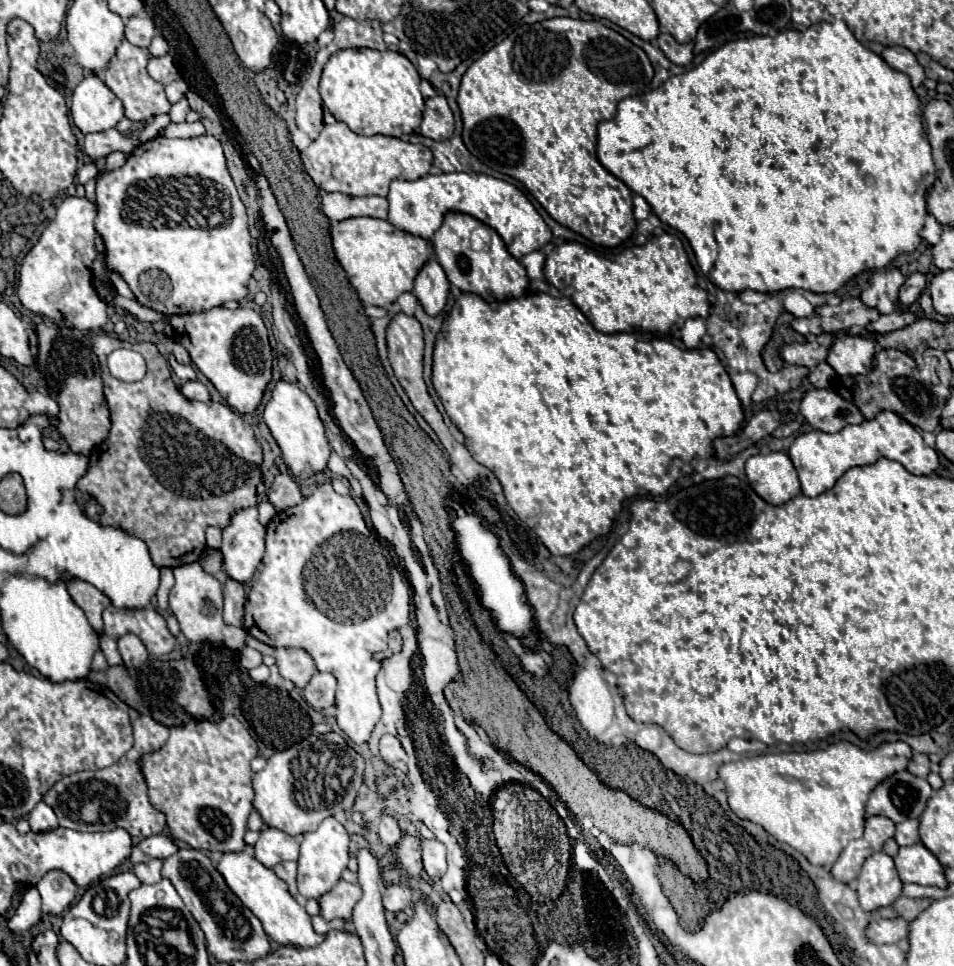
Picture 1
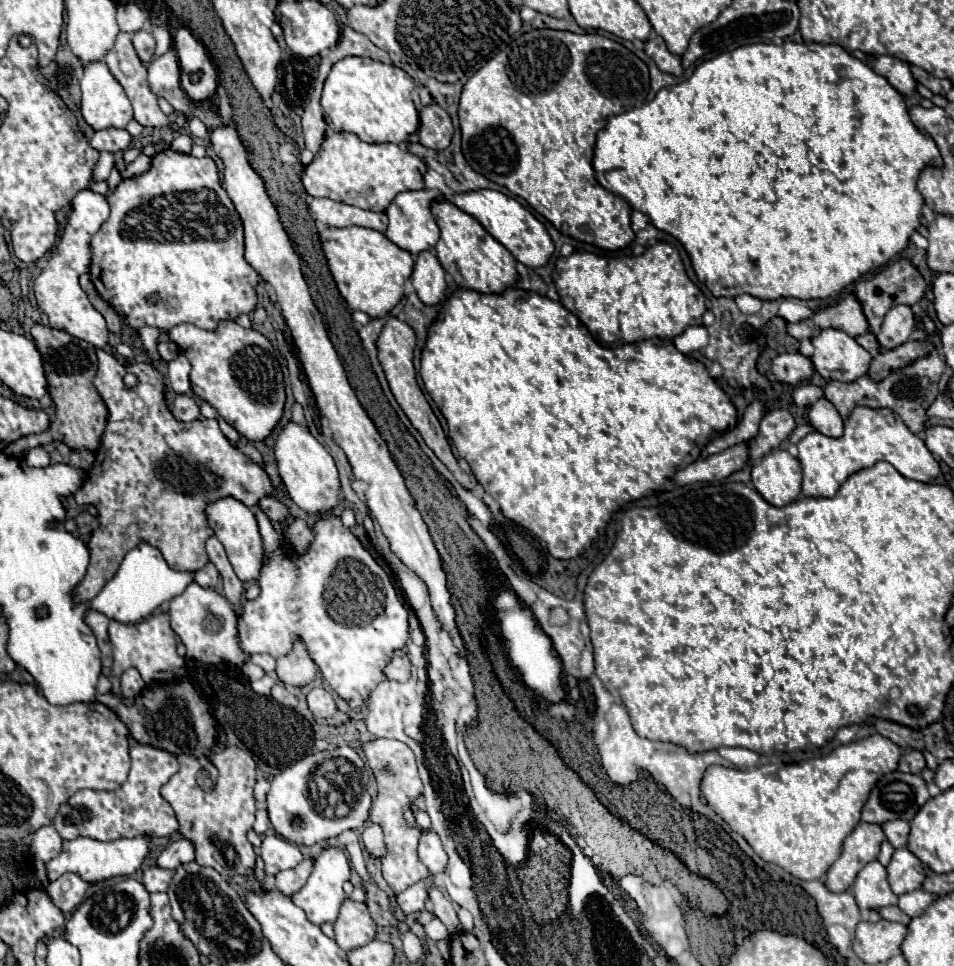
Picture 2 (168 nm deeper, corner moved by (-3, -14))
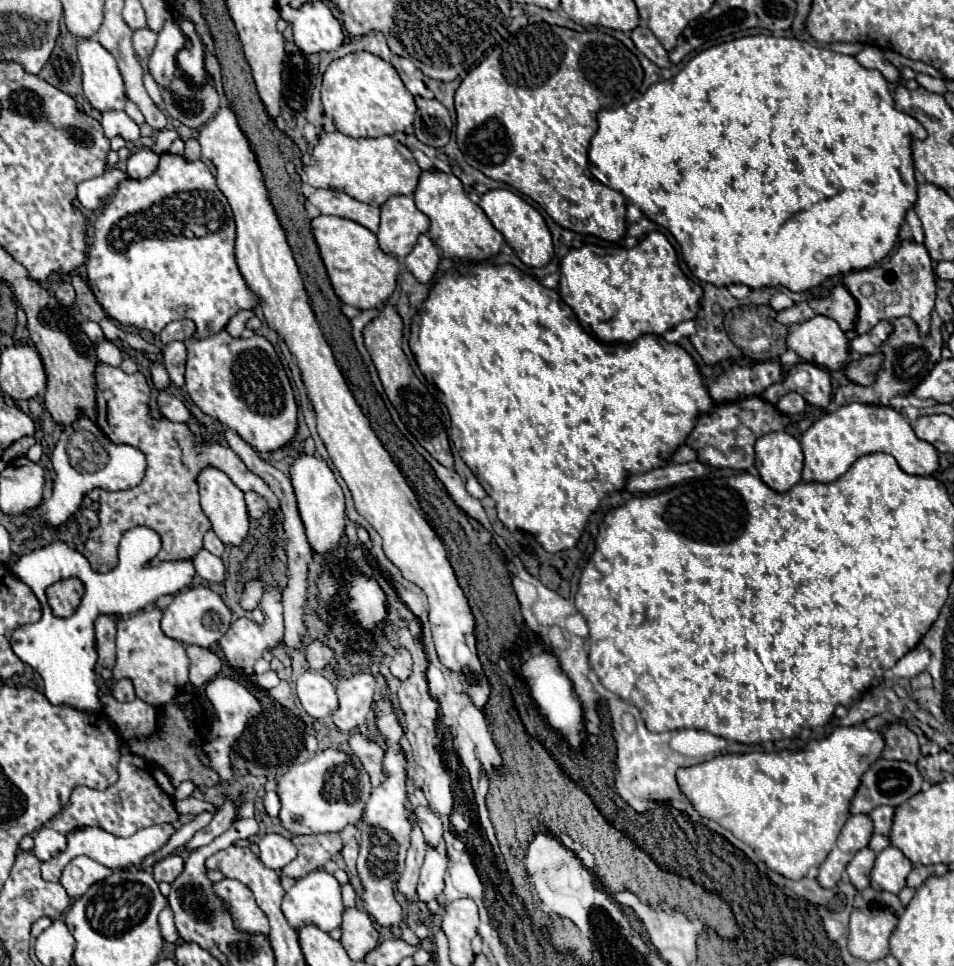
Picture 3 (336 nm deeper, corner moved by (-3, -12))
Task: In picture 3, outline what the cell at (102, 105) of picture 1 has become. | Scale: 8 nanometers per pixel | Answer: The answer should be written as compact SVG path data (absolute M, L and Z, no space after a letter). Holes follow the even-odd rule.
M81 38L77 54L83 70L83 92L91 106L99 112L123 110L125 88L115 58L95 38Z

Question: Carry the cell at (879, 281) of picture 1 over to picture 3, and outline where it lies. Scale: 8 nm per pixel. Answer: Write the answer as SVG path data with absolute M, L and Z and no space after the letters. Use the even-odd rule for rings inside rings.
M905 240L885 262L873 268L849 272L843 282L859 306L855 320L857 334L869 332L881 320L893 320L901 316L909 316L917 324L919 334L929 334L931 312L935 306L935 274L929 252L923 244Z

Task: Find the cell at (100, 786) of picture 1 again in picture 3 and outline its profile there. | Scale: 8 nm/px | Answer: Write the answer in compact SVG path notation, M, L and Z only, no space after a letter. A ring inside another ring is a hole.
M127 752L121 756L117 772L119 780L103 792L87 786L77 786L69 798L69 804L55 818L51 818L51 826L61 834L69 834L77 828L99 826L115 836L131 836L137 830L153 824L177 824L179 814L173 808L175 788L169 776L157 764Z

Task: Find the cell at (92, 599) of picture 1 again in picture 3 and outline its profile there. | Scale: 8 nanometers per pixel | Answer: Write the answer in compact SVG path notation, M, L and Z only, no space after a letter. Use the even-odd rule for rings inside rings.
M99 616L95 620L95 638L99 664L103 668L115 666L115 620L111 616Z

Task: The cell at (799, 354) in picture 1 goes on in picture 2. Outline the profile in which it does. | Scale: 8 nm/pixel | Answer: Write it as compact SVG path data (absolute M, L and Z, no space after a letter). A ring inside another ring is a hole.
M799 352L779 354L771 362L771 370L773 370L773 374L775 374L775 378L779 382L793 384L793 386L807 382L815 372L811 360L807 356L803 356L803 354L799 354Z

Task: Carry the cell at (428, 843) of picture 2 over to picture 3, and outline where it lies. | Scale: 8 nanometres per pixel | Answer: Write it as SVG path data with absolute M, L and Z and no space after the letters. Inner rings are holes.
M417 806L417 824L423 830L423 836L429 846L441 846L443 844L443 828L441 828L441 818L429 810L429 806Z

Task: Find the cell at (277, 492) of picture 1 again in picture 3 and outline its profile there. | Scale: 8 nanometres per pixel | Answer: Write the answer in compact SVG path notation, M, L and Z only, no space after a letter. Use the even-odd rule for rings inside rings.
M247 492L245 494L245 504L247 504L249 518L257 520L257 518L261 518L261 516L267 514L267 502L259 494L255 494L255 492Z

